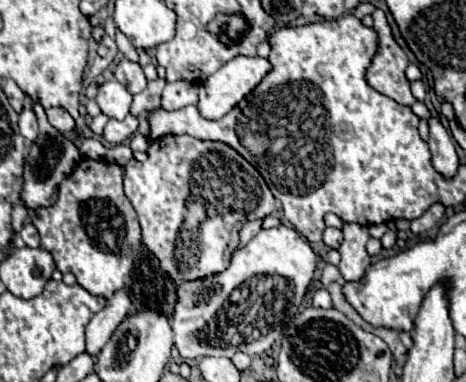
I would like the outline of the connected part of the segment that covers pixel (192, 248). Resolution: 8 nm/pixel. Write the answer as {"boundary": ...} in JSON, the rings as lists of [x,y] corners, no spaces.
{"boundary":[[[165,136],[165,138],[159,138],[159,140],[153,140],[149,144],[149,150],[147,150],[147,160],[145,162],[137,162],[135,158],[131,158],[127,164],[125,164],[125,196],[131,200],[137,216],[139,216],[139,222],[141,222],[141,230],[143,230],[143,244],[157,256],[159,264],[161,264],[161,270],[167,272],[171,276],[171,280],[175,282],[193,282],[197,278],[205,278],[209,274],[221,274],[221,270],[225,270],[231,262],[231,256],[233,256],[233,250],[237,250],[239,246],[239,230],[245,222],[253,220],[253,218],[265,218],[273,212],[277,212],[277,206],[275,206],[275,198],[269,190],[269,186],[265,184],[265,180],[261,178],[261,174],[243,158],[239,156],[233,148],[229,148],[227,144],[223,142],[203,142],[203,140],[197,140],[193,136]]]}

